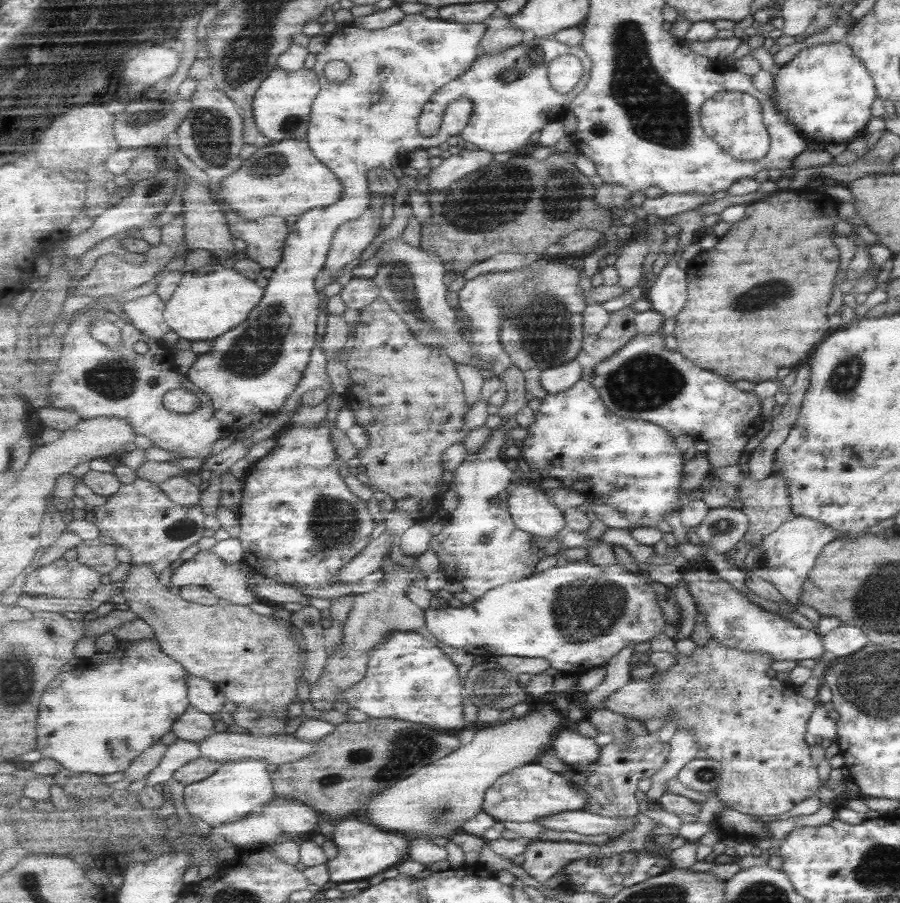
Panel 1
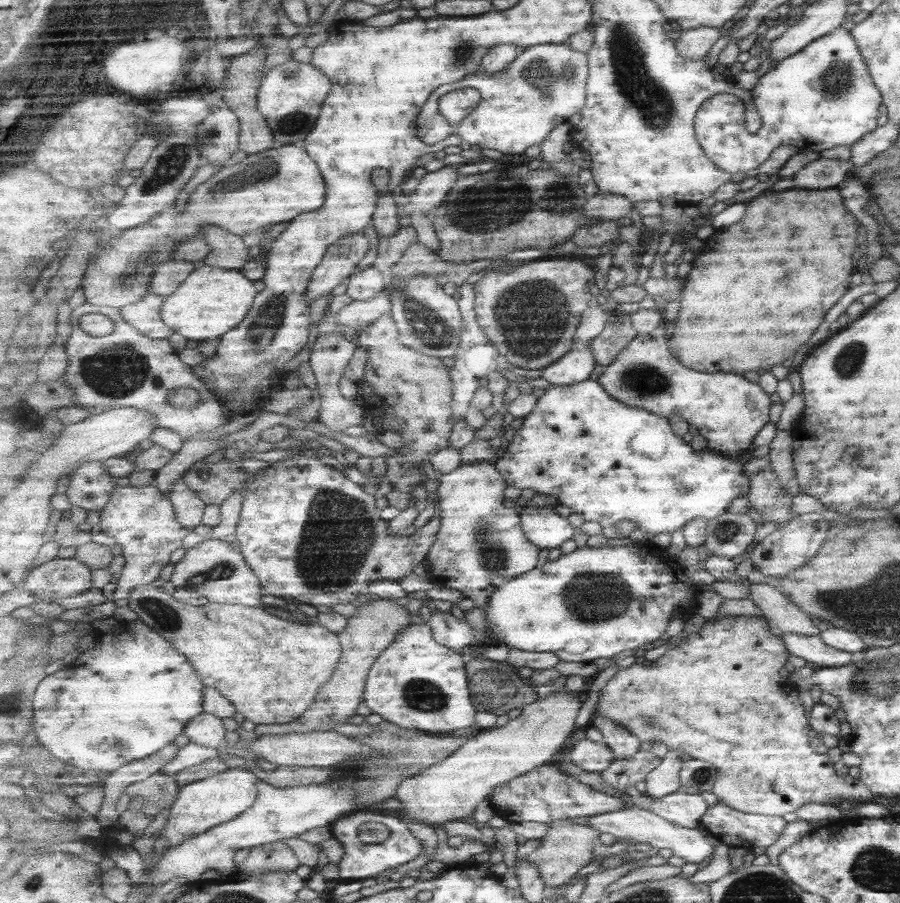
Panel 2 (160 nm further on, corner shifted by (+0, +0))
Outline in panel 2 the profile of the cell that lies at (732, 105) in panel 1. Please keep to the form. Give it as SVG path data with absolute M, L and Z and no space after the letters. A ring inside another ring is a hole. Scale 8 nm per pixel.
M841 27L815 40L798 54L776 64L775 68L758 80L751 91L755 107L763 120L762 128L758 131L747 129L745 104L734 94L725 92L707 99L699 110L695 124L696 135L706 155L714 164L721 166L723 172L749 172L751 168L757 168L766 162L769 154L781 146L794 146L800 152L818 153L835 146L854 148L855 144L878 128L879 108L884 103L882 92L875 84L854 36L849 29Z

